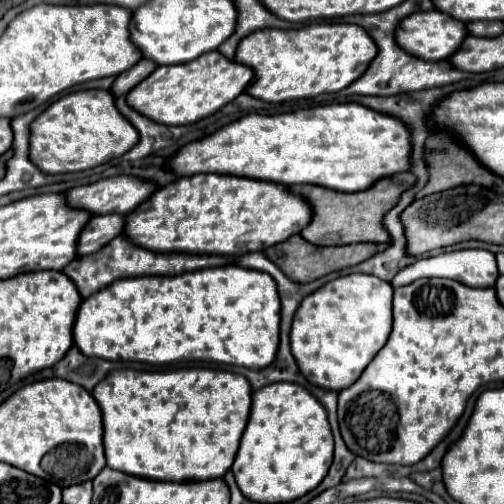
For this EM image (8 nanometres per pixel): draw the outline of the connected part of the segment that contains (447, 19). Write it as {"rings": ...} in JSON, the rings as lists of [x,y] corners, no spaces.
{"rings":[[[436,9],[432,11],[424,11],[424,13],[412,13],[408,17],[404,17],[398,27],[396,27],[396,43],[400,45],[400,49],[404,49],[408,55],[412,53],[418,59],[424,61],[442,61],[448,59],[452,55],[452,51],[456,51],[462,43],[462,39],[468,35],[466,27],[462,21],[452,19],[450,15],[444,15]]]}

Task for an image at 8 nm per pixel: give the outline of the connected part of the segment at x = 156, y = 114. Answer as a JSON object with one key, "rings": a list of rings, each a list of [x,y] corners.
{"rings":[[[212,51],[208,55],[200,55],[200,59],[194,59],[192,63],[182,63],[176,67],[158,67],[126,95],[126,101],[134,111],[156,123],[190,125],[214,115],[234,97],[244,93],[252,77],[254,71],[250,67],[234,63],[218,51]]]}

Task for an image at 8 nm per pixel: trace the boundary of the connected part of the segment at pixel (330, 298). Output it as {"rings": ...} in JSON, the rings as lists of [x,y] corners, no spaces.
{"rings":[[[366,273],[342,275],[308,295],[296,311],[290,347],[300,373],[314,385],[342,391],[350,387],[386,345],[392,331],[392,285]]]}

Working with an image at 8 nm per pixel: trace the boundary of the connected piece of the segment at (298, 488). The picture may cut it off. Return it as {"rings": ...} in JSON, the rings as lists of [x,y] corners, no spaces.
{"rings":[[[270,383],[252,393],[246,431],[232,465],[240,491],[258,503],[286,503],[312,491],[328,473],[334,441],[322,403],[296,383]]]}

